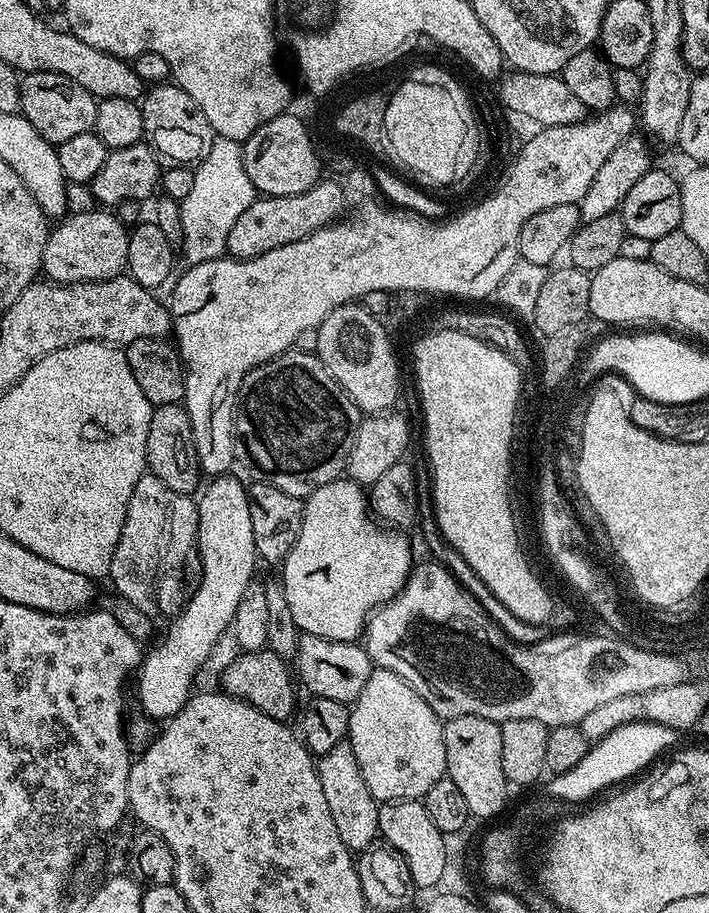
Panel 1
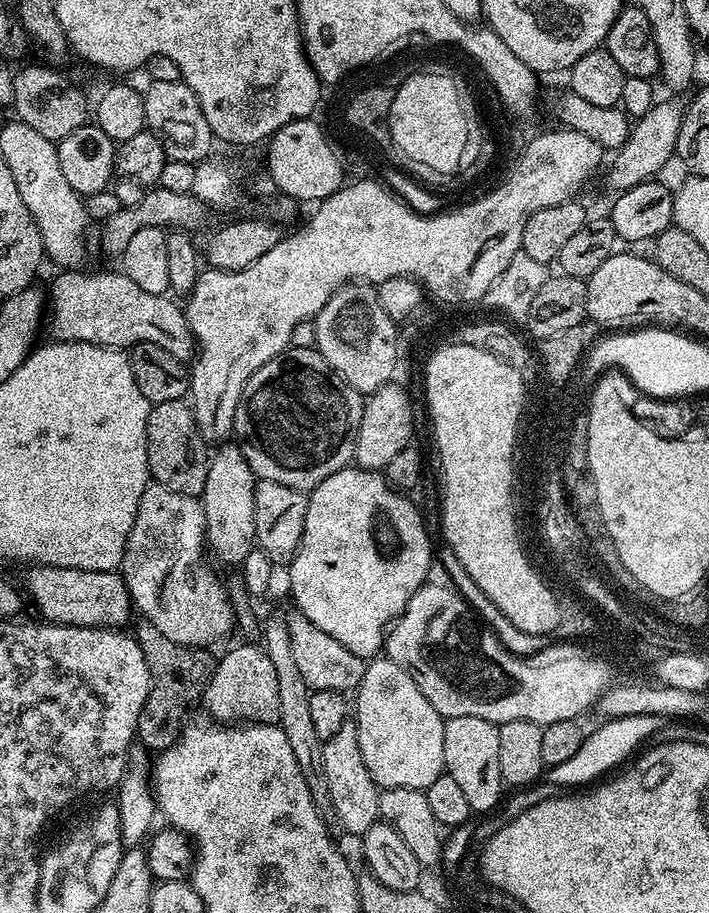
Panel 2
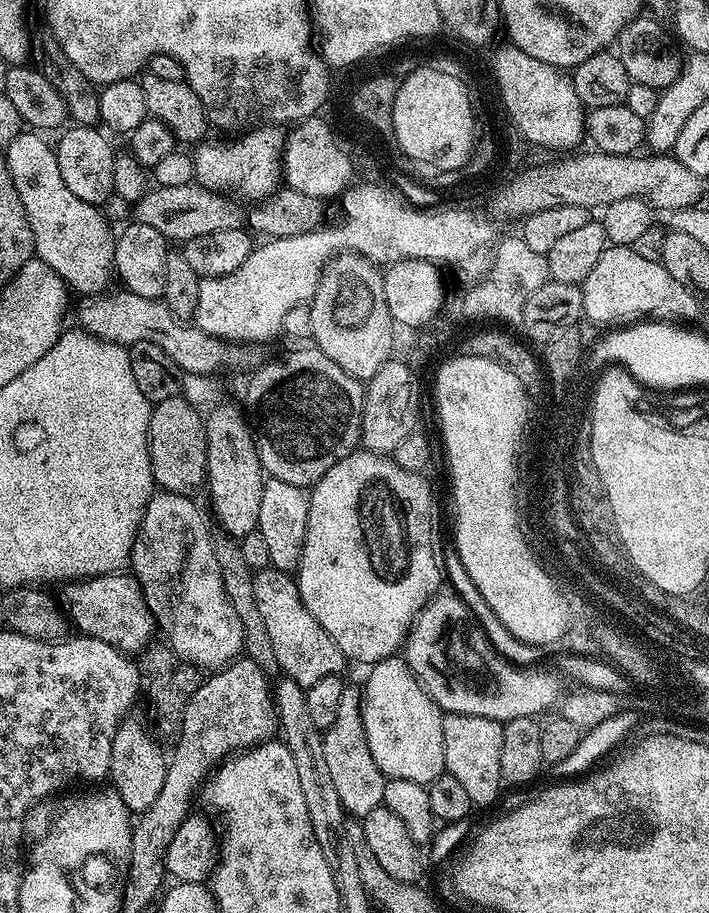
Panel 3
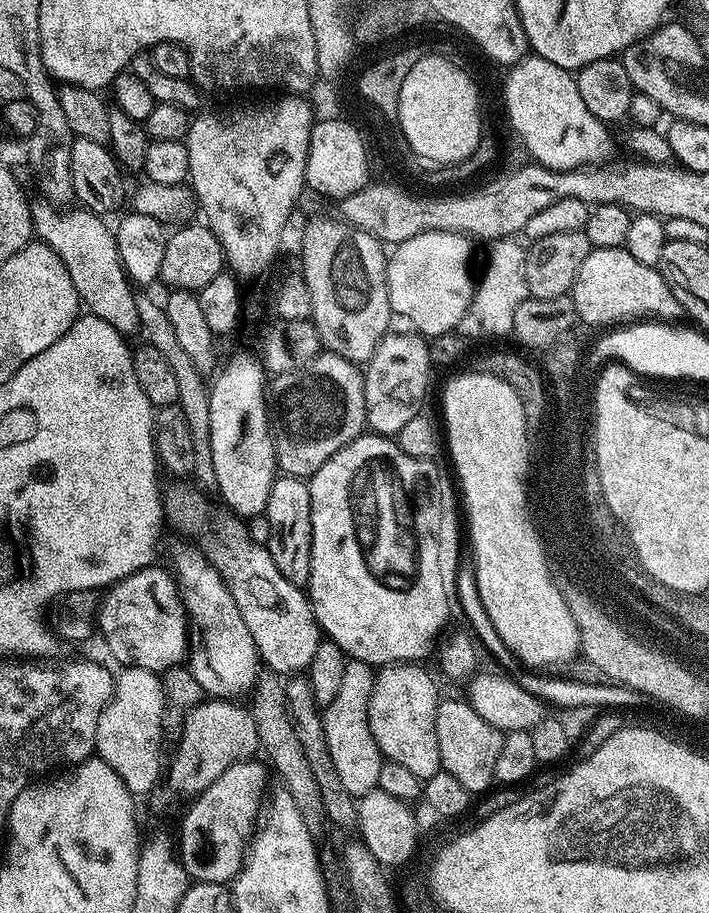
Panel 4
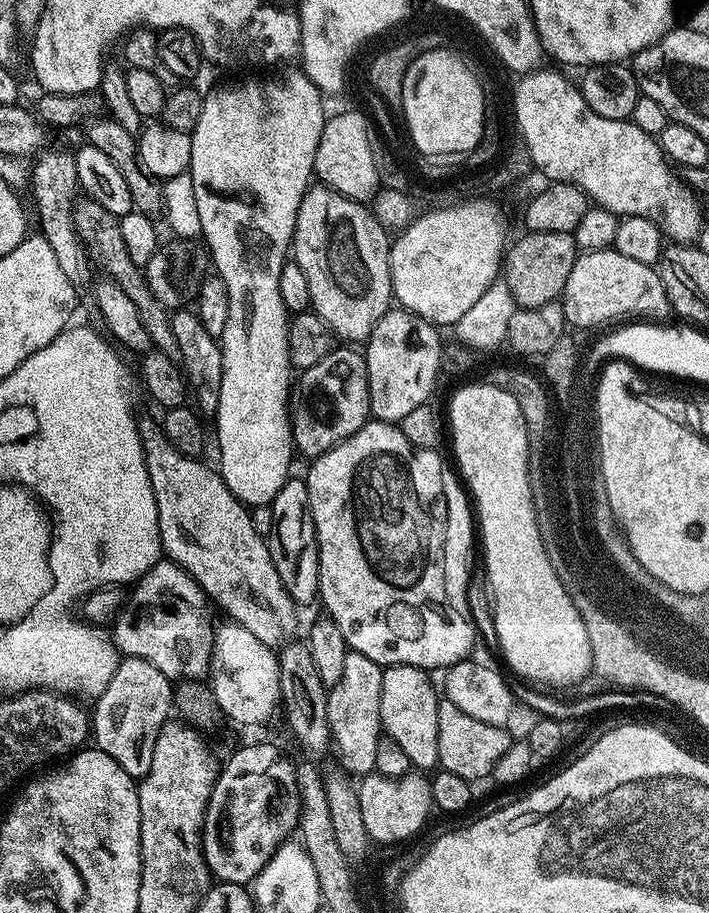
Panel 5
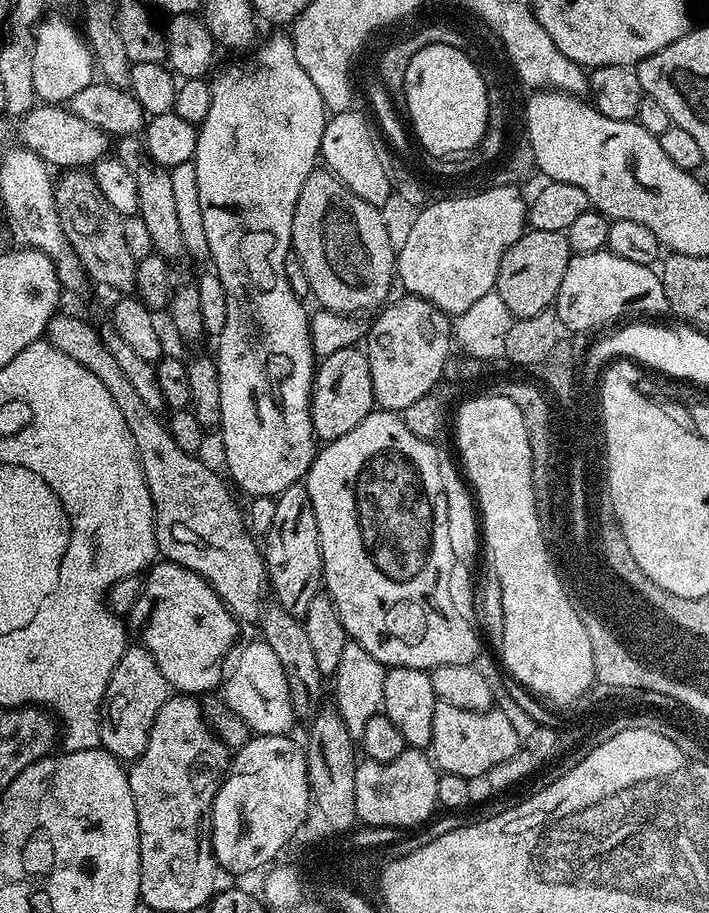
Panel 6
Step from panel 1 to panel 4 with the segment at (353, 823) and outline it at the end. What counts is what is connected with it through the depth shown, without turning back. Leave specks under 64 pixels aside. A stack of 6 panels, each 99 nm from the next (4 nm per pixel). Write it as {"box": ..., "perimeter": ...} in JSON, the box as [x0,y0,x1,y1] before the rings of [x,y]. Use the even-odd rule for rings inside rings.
{"box":[322,659,386,798],"perimeter":[[[349,659],[334,702],[322,709],[326,746],[330,750],[334,770],[338,770],[338,779],[342,786],[346,786],[348,793],[357,798],[377,791],[378,774],[382,774],[382,766],[386,763],[380,754],[378,742],[374,742],[374,734],[370,734],[368,711],[375,681],[376,672],[373,665]]]}

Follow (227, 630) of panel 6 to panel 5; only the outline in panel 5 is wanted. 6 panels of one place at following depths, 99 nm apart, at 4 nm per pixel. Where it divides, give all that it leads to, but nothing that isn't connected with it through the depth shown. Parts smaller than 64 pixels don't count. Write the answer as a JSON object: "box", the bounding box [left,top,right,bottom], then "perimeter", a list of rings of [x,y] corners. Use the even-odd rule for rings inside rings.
{"box":[110,558,214,682],"perimeter":[[[161,558],[133,588],[110,628],[116,651],[121,657],[142,658],[158,666],[173,682],[203,677],[212,663],[214,624],[208,621],[206,597],[196,579],[180,565]]]}

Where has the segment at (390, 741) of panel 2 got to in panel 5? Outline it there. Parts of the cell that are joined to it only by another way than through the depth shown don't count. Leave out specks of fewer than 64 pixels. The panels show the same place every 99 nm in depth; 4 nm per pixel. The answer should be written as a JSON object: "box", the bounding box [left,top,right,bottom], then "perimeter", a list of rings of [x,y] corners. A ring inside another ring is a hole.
{"box":[380,664,441,770],"perimeter":[[[390,664],[384,668],[384,673],[382,674],[382,706],[380,707],[380,727],[382,729],[383,735],[387,739],[393,740],[402,748],[403,753],[406,754],[406,758],[410,758],[413,769],[424,770],[420,768],[432,768],[435,769],[440,763],[438,758],[438,706],[441,704],[441,697],[438,695],[438,688],[432,685],[432,680],[425,669],[419,668],[418,666],[410,666],[409,664]]]}

